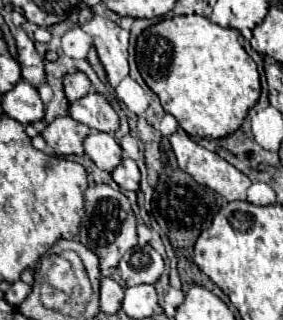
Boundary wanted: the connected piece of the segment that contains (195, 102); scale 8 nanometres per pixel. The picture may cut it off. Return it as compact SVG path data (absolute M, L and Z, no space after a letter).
M170 17L142 31L136 63L164 111L174 115L190 137L218 139L234 133L260 97L260 75L242 43L240 31L220 27L206 17Z

